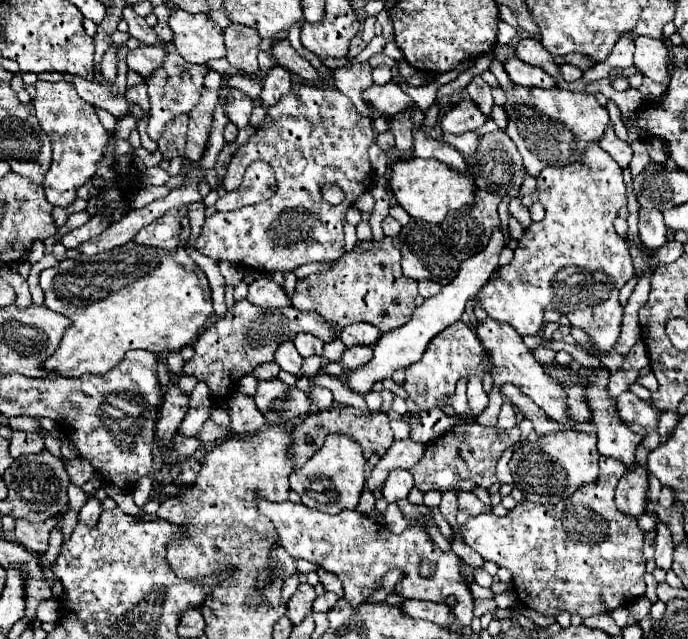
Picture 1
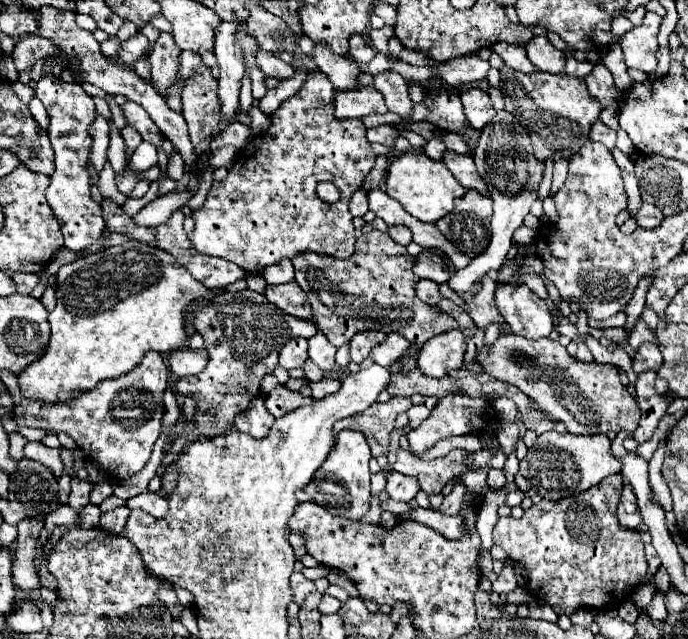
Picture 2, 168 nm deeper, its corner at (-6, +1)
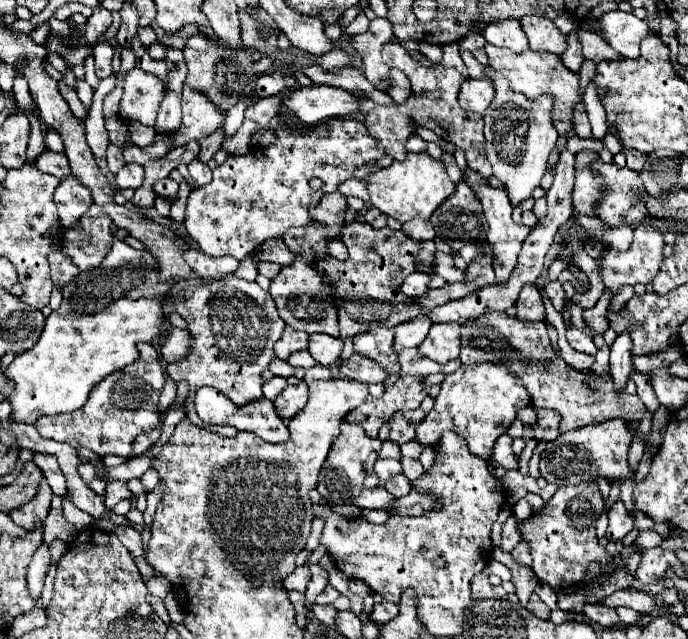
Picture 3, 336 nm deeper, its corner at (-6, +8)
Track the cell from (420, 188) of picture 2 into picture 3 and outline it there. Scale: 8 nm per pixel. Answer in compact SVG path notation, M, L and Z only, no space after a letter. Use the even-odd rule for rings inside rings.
M408 152L406 160L392 162L388 168L376 170L372 176L368 176L366 184L372 206L396 218L398 222L408 222L414 218L428 220L432 212L456 190L456 184L448 178L444 164L434 160L426 152Z

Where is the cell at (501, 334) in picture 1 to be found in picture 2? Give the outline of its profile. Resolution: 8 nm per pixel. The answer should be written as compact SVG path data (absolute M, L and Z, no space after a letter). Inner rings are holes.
M482 277L482 287L480 287L480 291L474 295L474 299L470 301L470 303L466 303L466 313L474 319L474 323L478 325L478 327L482 327L482 329L486 329L490 323L502 323L502 325L506 325L504 321L502 321L502 317L500 317L500 313L498 313L498 309L496 309L496 301L494 301L494 293L496 293L496 287L498 287L498 283L496 281L492 281L490 277Z

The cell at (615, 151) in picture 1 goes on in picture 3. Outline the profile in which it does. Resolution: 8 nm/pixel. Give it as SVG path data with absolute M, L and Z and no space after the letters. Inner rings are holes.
M578 104L574 108L574 134L582 136L582 138L590 138L592 136L592 128L590 128L590 120L586 116L584 104Z

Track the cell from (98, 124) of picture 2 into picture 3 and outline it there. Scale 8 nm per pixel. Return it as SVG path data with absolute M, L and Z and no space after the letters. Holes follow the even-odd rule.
M78 80L76 90L78 90L78 98L82 100L82 104L84 104L86 108L90 108L90 106L92 106L92 96L94 96L94 90L90 88L90 84L88 84L86 80Z

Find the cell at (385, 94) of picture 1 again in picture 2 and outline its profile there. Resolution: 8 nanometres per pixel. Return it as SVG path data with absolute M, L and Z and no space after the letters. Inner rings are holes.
M354 87L354 89L346 89L346 91L336 91L334 95L334 117L336 119L362 119L370 113L380 113L384 115L386 103L382 101L382 93L378 93L374 87Z

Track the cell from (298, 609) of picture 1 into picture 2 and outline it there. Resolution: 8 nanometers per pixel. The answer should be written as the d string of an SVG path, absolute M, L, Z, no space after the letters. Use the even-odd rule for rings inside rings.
M298 571L292 573L292 577L290 577L290 587L292 587L292 593L294 593L294 601L296 601L298 605L304 603L304 599L306 599L308 593L316 591L314 583L308 581L308 579L306 579L302 573L298 573Z

